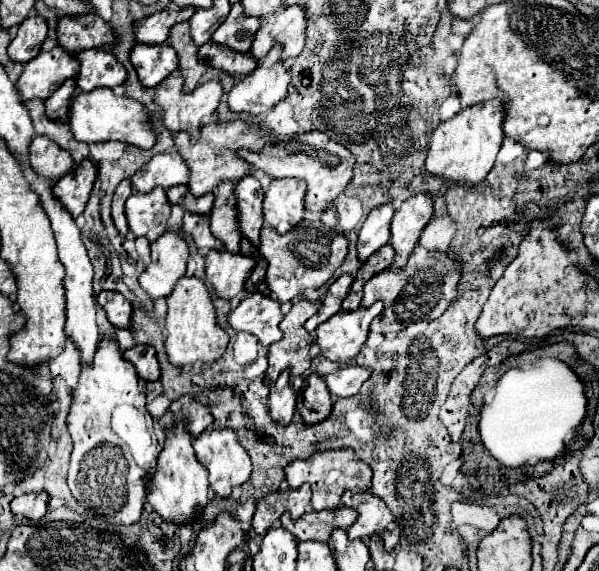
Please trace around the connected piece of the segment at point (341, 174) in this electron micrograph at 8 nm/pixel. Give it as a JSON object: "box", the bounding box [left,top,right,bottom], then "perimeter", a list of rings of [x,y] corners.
{"box":[240,132,356,214],"perimeter":[[[310,132],[302,134],[296,140],[288,142],[288,148],[282,146],[266,146],[264,152],[246,152],[240,150],[240,156],[250,162],[256,170],[262,170],[274,178],[302,178],[308,182],[308,198],[306,206],[310,212],[322,214],[332,202],[346,190],[352,180],[352,168],[356,158],[338,142],[334,142],[328,134]]]}

